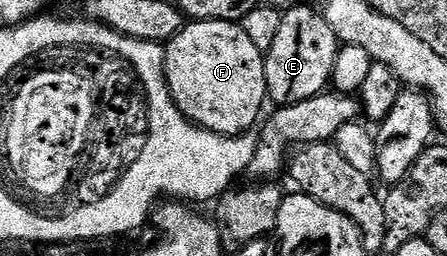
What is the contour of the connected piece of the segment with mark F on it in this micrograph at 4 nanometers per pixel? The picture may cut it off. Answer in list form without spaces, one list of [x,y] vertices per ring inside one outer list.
[[[191,21],[165,43],[164,49],[168,88],[187,120],[208,132],[231,136],[259,125],[262,105],[268,102],[266,59],[239,23]]]

